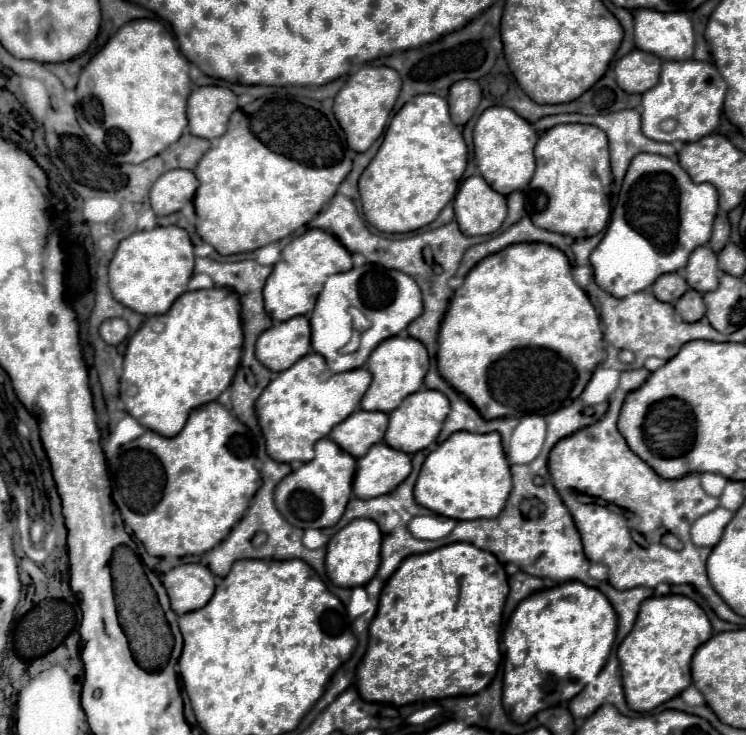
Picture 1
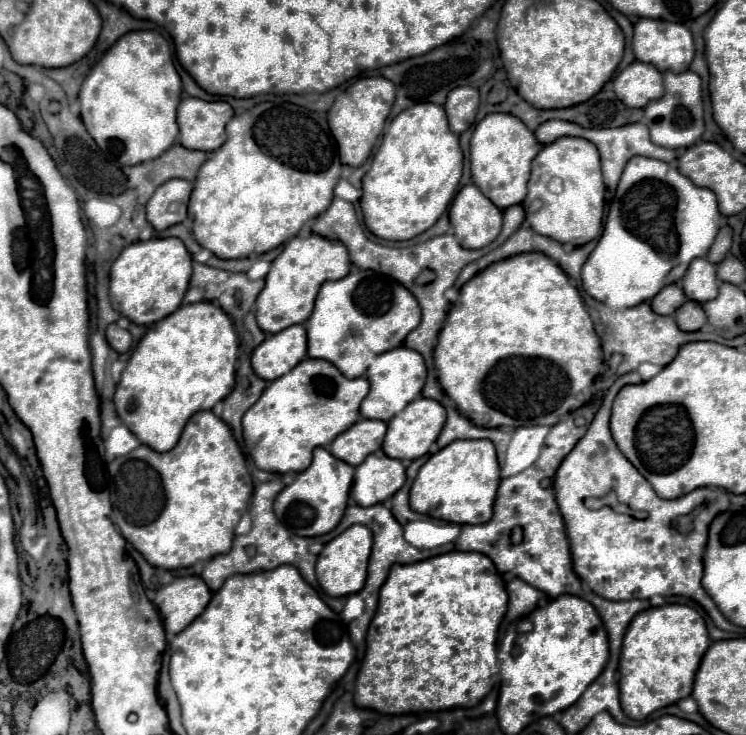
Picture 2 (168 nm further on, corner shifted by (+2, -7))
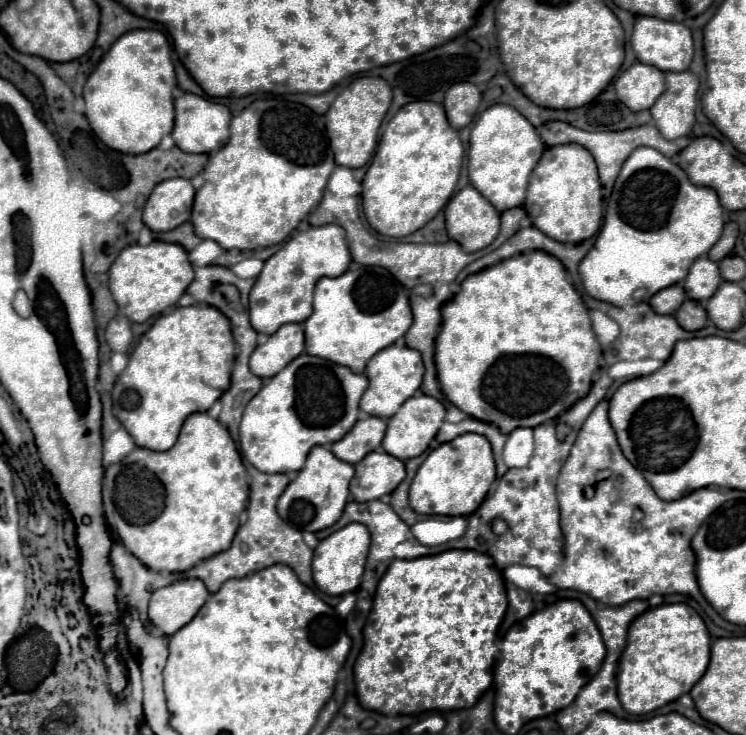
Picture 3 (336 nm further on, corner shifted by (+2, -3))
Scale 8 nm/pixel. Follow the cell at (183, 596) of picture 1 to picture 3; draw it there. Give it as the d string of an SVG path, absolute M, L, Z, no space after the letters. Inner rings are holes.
M200 579L174 581L152 593L148 617L166 635L172 635L192 621L208 595L210 593Z

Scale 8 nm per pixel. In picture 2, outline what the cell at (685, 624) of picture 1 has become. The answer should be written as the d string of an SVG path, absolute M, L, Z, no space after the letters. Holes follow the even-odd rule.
M688 605L650 607L630 623L620 655L620 705L632 719L646 719L660 707L692 693L694 675L710 645L704 619Z

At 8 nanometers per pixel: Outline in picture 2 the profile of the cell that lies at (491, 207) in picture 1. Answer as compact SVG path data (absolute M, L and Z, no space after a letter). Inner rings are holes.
M474 183L460 189L448 215L454 237L464 249L490 245L502 229L502 211Z

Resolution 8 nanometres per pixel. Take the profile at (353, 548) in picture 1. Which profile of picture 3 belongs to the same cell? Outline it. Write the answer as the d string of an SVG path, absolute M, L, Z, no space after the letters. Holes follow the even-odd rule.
M350 523L332 533L330 537L322 539L320 545L314 549L314 559L312 559L314 583L318 585L318 589L326 595L344 595L356 591L364 573L368 547L370 547L370 533L362 523Z

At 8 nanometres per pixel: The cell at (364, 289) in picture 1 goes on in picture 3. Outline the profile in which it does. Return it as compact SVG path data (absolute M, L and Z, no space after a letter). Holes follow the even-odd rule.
M358 267L354 271L346 271L344 275L336 279L320 279L314 289L314 313L304 321L304 333L306 333L306 351L309 355L316 355L328 361L334 361L338 365L350 367L354 373L364 373L366 363L370 357L374 357L384 347L392 345L396 339L400 339L408 327L412 325L412 309L408 303L406 289L394 281L392 277L384 275L388 273L382 267Z

